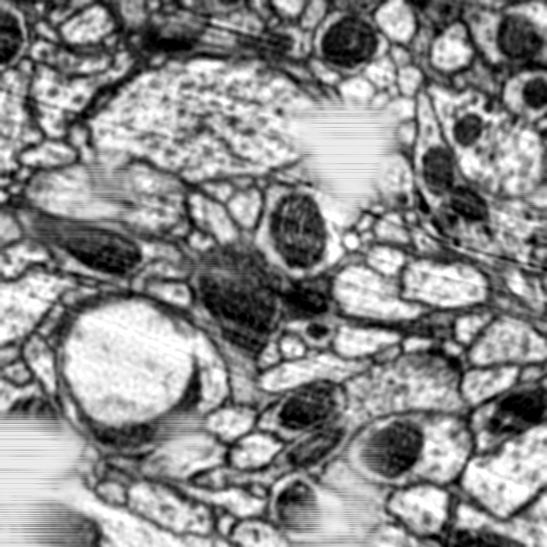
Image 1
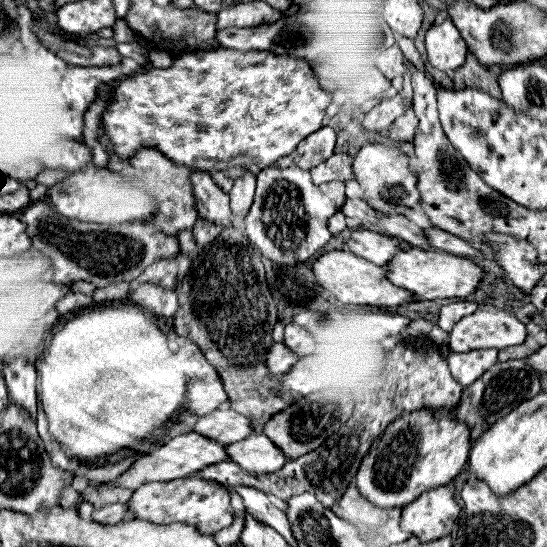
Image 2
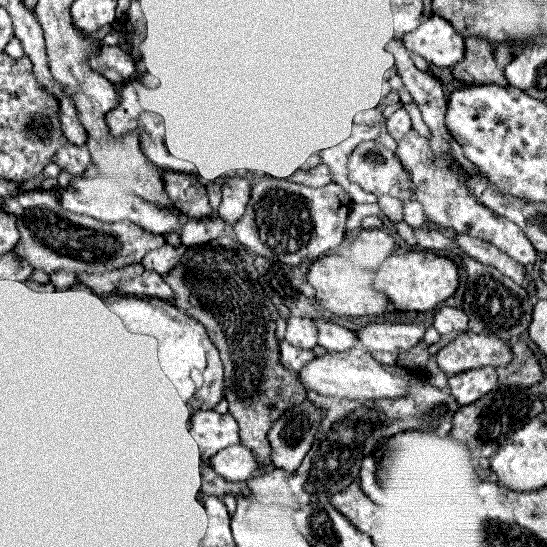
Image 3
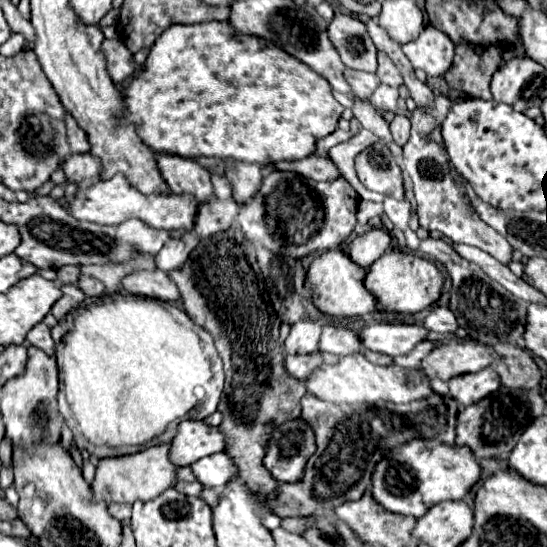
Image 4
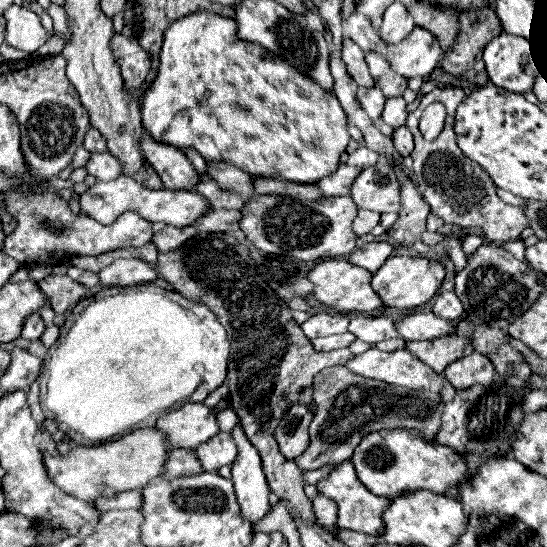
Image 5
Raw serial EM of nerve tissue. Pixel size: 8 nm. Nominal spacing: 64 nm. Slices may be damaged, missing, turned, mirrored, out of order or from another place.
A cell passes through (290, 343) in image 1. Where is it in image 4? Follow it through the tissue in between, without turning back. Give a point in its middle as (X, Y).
(302, 338)

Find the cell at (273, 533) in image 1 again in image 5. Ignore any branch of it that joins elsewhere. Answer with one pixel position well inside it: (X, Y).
(255, 497)

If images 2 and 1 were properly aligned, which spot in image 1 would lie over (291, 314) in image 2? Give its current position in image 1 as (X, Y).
(291, 320)

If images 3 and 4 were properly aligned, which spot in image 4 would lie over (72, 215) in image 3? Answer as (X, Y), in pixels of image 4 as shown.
(75, 220)

